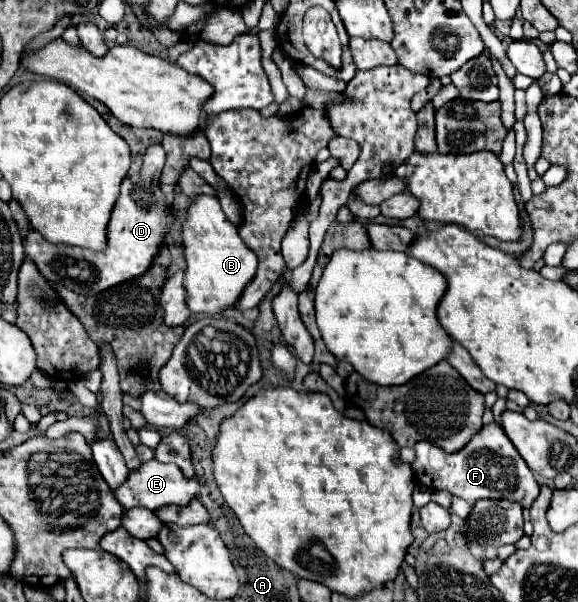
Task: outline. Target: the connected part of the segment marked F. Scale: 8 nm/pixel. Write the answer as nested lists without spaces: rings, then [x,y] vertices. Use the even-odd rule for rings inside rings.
[[[495,422],[483,426],[459,452],[447,454],[425,440],[415,444],[415,452],[417,460],[411,466],[417,480],[425,488],[447,490],[469,504],[479,498],[507,498],[519,502],[523,508],[529,508],[531,500],[535,500],[535,494],[539,494],[539,482],[535,480],[533,472]]]

